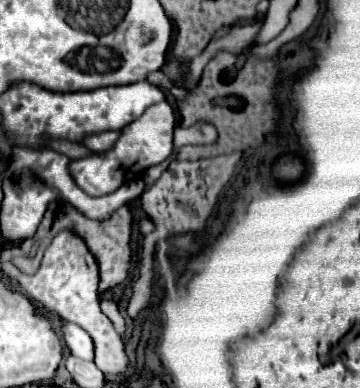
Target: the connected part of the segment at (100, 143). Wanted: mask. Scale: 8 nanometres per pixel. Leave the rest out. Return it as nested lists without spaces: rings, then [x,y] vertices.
[[[104,131],[104,133],[94,133],[90,137],[84,137],[84,141],[80,141],[84,147],[88,147],[90,151],[108,151],[112,147],[112,143],[118,139],[120,131],[112,133],[112,131]]]

